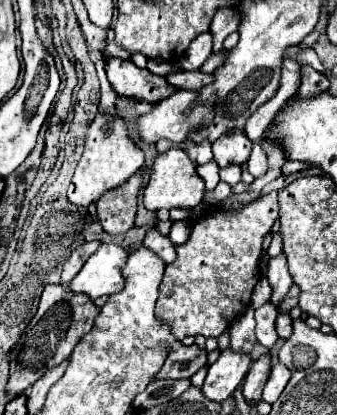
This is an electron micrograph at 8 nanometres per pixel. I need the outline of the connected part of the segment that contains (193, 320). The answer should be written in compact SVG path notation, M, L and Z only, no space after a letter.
M276 194L260 196L238 212L224 208L210 210L202 220L194 222L188 242L176 248L178 260L166 266L156 310L160 318L172 324L178 340L196 334L218 338L246 310L260 278L256 274L264 236L278 218Z

